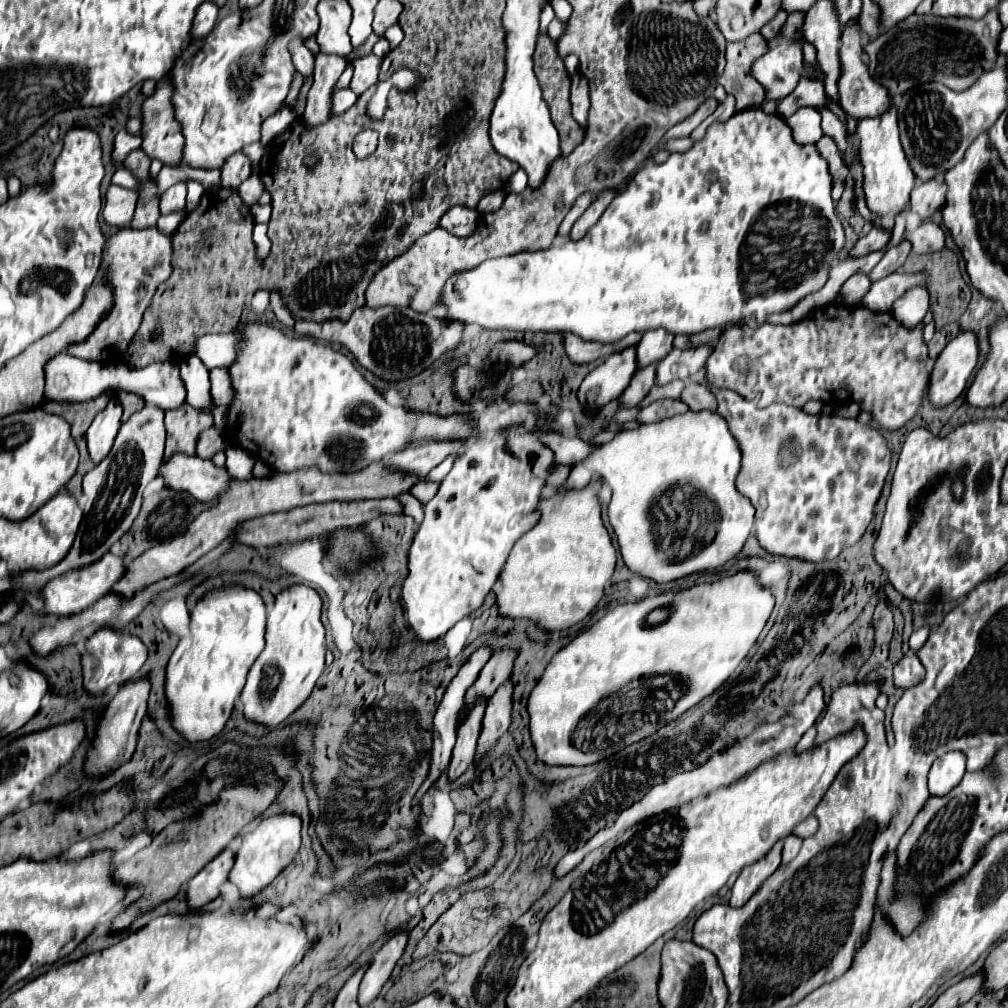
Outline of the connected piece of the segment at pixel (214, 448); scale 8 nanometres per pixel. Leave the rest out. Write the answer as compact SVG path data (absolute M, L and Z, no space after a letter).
M211 427L211 429L205 429L205 431L199 433L195 455L203 457L203 459L211 459L223 447L225 447L223 433L217 427Z

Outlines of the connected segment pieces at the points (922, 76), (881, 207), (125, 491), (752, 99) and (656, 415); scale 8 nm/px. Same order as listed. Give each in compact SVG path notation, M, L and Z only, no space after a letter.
M989 11L979 21L943 19L943 17L935 17L935 15L915 15L913 13L905 21L897 23L889 33L885 31L875 41L865 45L865 53L869 57L869 75L879 85L887 87L889 93L903 93L903 91L907 91L919 83L927 83L927 81L939 81L939 83L951 87L953 91L963 91L971 83L975 83L975 79L979 79L979 75L983 75L983 71L991 71L997 65L997 59L999 59L997 41L999 41L1001 29L1003 27L999 25L999 17L995 11Z
M891 107L879 117L859 119L857 135L861 139L861 163L863 163L863 191L865 203L875 215L897 215L909 205L911 189L915 187L915 175L905 159L905 153L899 143L897 129L897 111Z
M143 407L135 411L125 423L121 423L121 429L117 433L117 439L109 455L83 477L83 521L71 551L53 569L21 573L19 577L27 587L39 593L43 589L43 583L49 583L51 579L67 571L95 563L131 527L133 519L141 509L141 495L145 487L157 477L159 463L163 459L163 449L165 449L163 415L165 415L163 409L159 407Z
M761 33L749 35L747 39L743 39L743 43L727 43L727 65L719 83L737 99L737 111L761 107L765 99L765 91L753 79L751 67L755 59L767 53L767 49L767 41L761 37Z
M661 399L657 403L651 403L649 407L641 409L639 415L637 415L637 421L639 423L655 423L659 419L669 419L669 417L675 417L679 413L685 413L689 407L679 401L679 399Z

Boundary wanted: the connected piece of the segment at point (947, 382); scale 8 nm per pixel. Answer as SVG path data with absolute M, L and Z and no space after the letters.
M959 333L937 357L927 389L929 401L935 407L947 407L965 389L977 361L977 341L973 333Z

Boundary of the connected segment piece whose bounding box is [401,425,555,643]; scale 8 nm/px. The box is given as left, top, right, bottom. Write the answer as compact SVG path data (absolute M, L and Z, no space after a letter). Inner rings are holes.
M513 425L467 443L461 457L443 479L437 495L425 505L423 523L409 549L409 575L403 583L401 601L407 625L415 639L423 643L437 641L457 621L481 607L483 599L493 589L511 547L539 519L535 507L553 463L553 451L541 445L537 433L529 431L525 425Z

